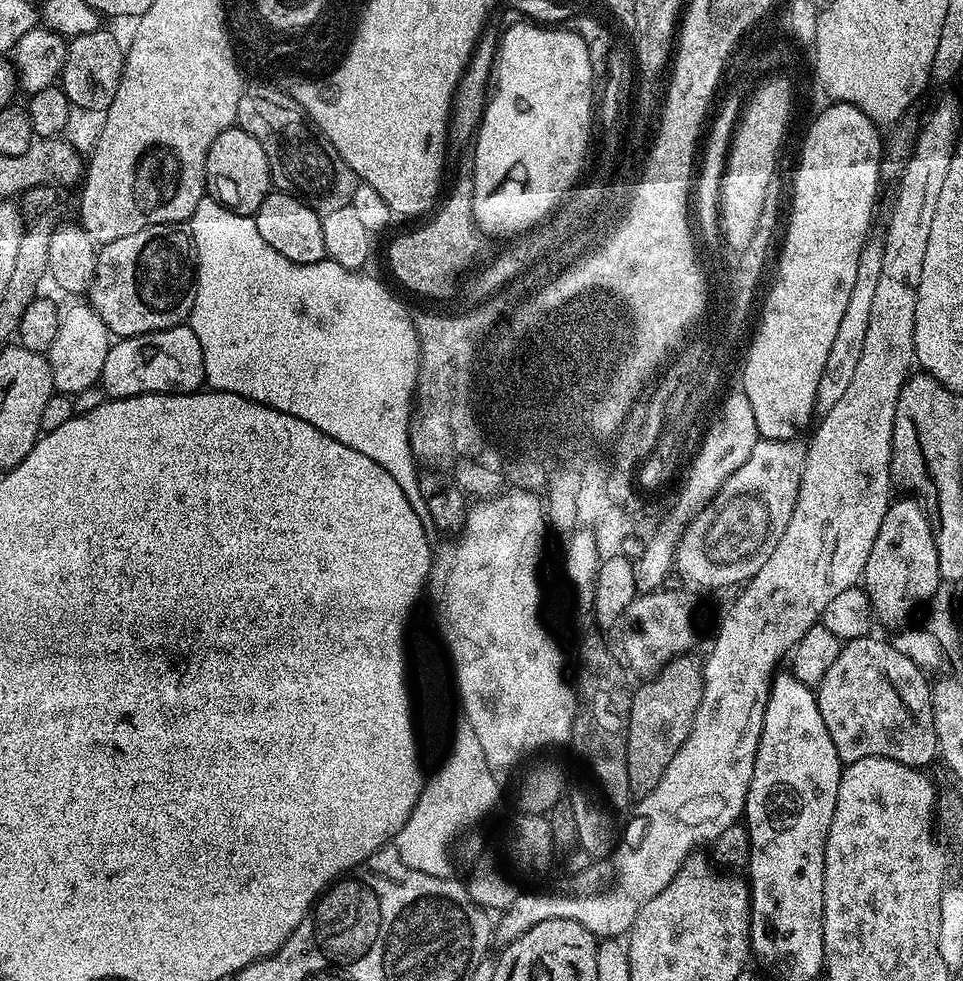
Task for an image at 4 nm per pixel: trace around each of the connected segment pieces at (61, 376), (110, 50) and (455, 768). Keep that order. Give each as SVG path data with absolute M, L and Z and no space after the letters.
M87 303L76 304L60 317L58 338L46 353L52 366L52 382L60 394L75 394L101 383L100 375L106 366L106 356L110 347L110 333L106 322Z
M107 30L71 37L59 78L66 98L77 109L85 108L97 114L107 112L110 102L114 102L114 94L118 94L120 79L124 77L125 55L125 45L120 45L119 38Z
M460 728L456 744L452 744L452 756L448 756L448 768L428 784L416 816L408 820L408 828L404 828L404 833L394 842L402 862L422 874L455 877L456 868L475 854L480 844L480 827L491 818L500 800L500 787L501 781L486 762L474 730L468 732L468 728Z

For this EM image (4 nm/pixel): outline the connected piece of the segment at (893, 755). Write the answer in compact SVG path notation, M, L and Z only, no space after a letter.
M865 634L847 641L840 653L826 670L826 678L815 689L820 720L826 722L830 738L834 738L834 750L838 750L845 765L858 762L862 758L890 758L911 768L927 769L932 759L937 759L938 745L932 713L932 690L925 673L906 654L898 654L891 642L875 640L872 634Z

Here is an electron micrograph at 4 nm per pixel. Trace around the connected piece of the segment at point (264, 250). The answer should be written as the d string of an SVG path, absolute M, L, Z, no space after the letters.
M207 194L201 198L194 210L190 221L190 235L192 245L196 247L197 259L196 297L190 326L202 346L204 379L209 389L238 394L242 398L265 404L274 410L294 414L294 418L302 418L302 422L310 422L330 438L358 450L358 454L364 454L364 448L360 448L360 444L368 444L368 440L380 440L380 444L388 448L388 440L396 440L396 432L404 436L404 424L410 427L412 422L416 379L419 376L420 366L420 341L417 340L414 316L412 318L404 309L403 302L386 285L379 284L372 276L363 276L363 271L347 269L331 258L313 264L299 264L290 262L290 258L282 258L282 254L278 254L278 250L274 250L270 242L265 242L262 234L258 234L258 226L253 217L231 212Z

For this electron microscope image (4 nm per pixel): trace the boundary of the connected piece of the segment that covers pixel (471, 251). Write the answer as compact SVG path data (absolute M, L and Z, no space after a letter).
M460 148L454 162L456 176L449 198L441 201L434 218L424 226L396 237L388 248L388 264L395 278L422 296L446 298L452 295L456 280L476 258L480 244L473 218L472 168L475 160L473 151Z

